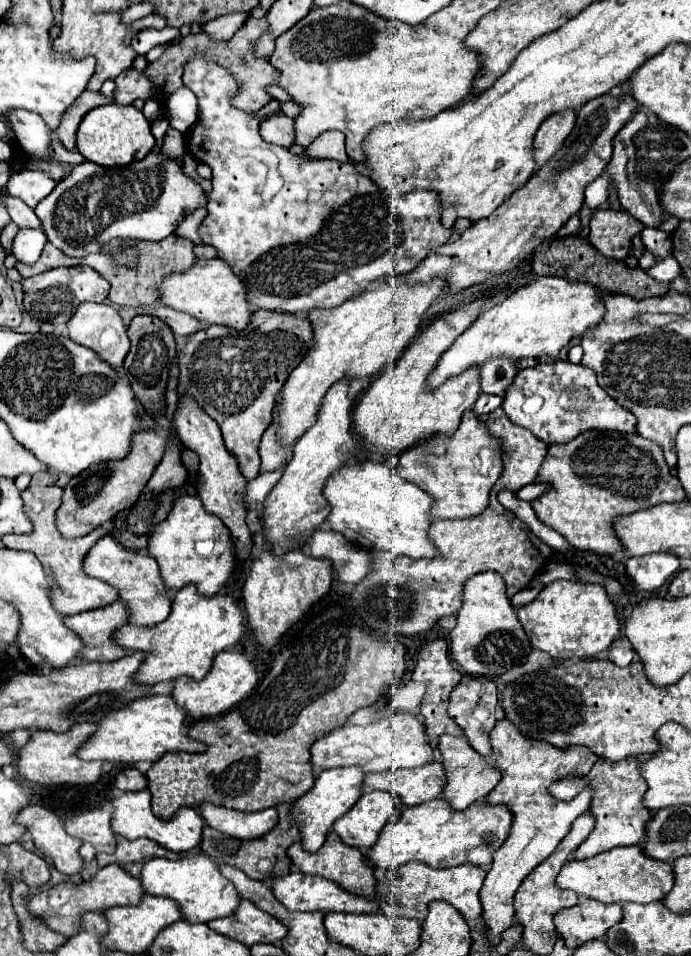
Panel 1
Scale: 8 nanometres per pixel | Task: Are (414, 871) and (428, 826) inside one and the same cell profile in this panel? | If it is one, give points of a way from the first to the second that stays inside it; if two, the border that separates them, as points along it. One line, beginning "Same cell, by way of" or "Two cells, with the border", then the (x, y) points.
Two cells, with the border (387, 871), (392, 871), (392, 869), (412, 861), (421, 861), (433, 868), (452, 868), (466, 863), (487, 868)

